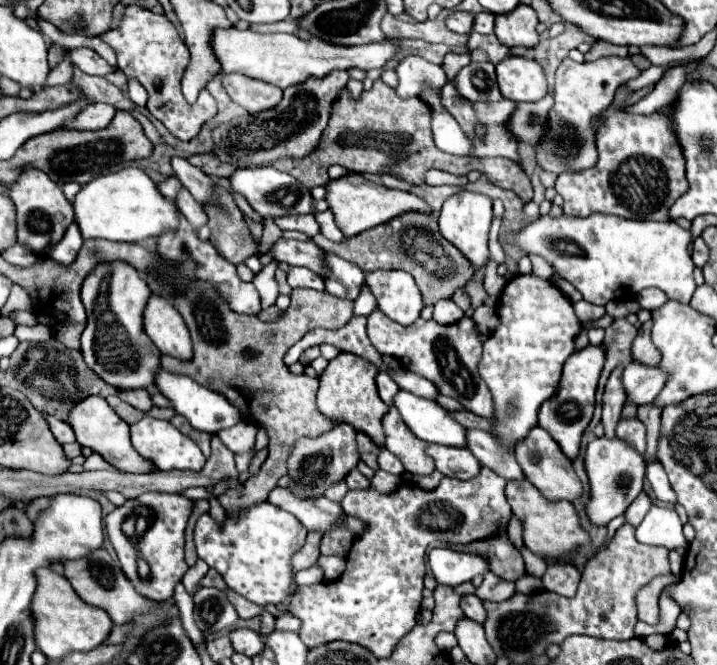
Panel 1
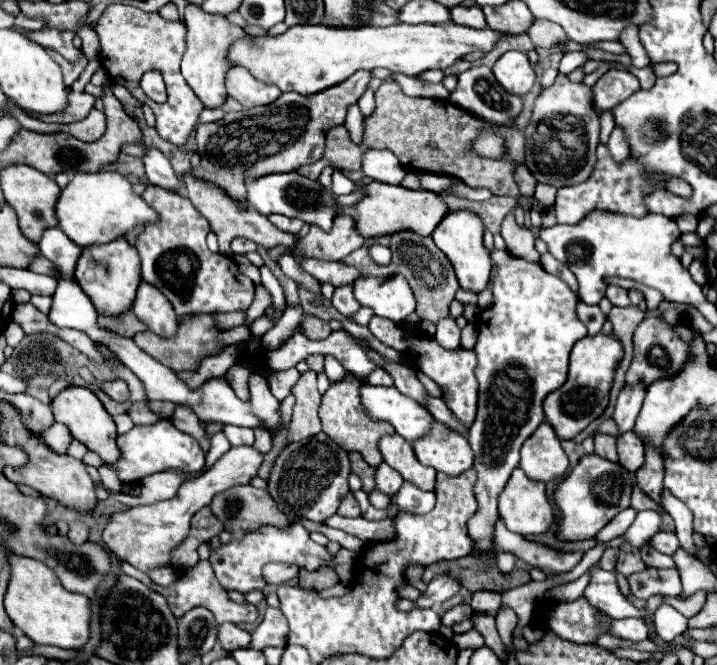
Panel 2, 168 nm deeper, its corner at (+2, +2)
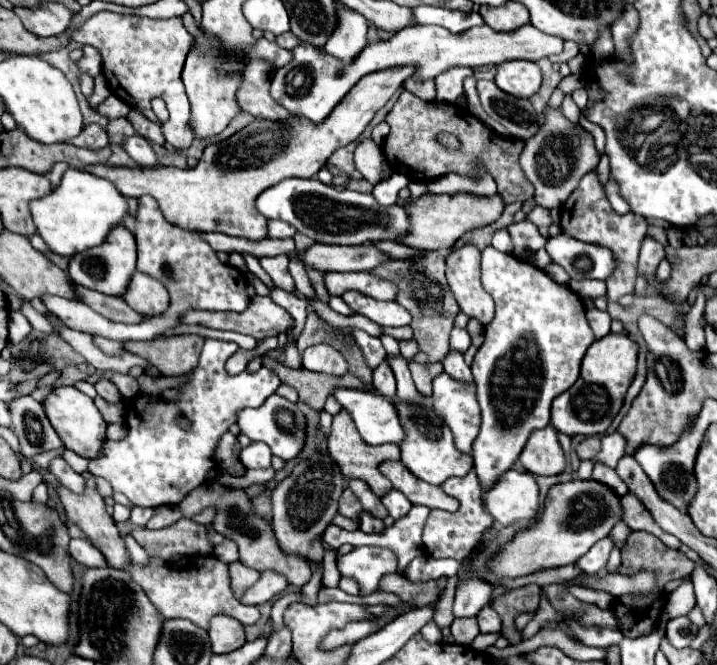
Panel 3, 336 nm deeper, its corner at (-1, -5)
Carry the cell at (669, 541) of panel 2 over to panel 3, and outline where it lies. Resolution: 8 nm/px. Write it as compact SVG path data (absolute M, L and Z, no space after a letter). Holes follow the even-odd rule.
M690 579L684 581L676 591L672 591L666 599L666 611L672 617L680 617L680 615L688 615L688 611L696 605L696 599L692 595L692 583Z

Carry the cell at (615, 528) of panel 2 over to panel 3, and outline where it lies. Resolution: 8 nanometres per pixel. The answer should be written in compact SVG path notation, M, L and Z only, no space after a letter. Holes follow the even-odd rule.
M604 537L600 539L600 543L596 543L586 555L582 555L576 563L584 573L600 573L606 567L606 561L614 549L614 539L612 537Z

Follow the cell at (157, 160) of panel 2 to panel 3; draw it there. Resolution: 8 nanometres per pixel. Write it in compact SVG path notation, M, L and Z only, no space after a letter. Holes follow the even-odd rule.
M134 135L134 137L128 137L126 143L124 143L124 149L128 151L128 155L144 169L152 169L152 167L158 167L158 157L150 145L148 139L140 137L140 135Z

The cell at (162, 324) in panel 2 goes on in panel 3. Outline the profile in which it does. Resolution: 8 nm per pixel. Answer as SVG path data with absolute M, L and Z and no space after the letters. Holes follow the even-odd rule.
M140 271L134 273L134 277L128 285L128 291L124 295L124 301L136 313L144 315L144 319L150 319L154 315L162 315L170 303L166 287L160 281L148 277Z

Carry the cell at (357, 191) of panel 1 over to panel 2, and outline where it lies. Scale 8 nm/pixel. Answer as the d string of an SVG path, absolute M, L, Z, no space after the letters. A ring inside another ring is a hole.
M371 182L369 186L363 186L369 194L357 202L357 230L365 238L375 238L375 236L391 236L403 230L415 232L419 236L431 236L437 224L445 218L449 212L447 202L441 200L439 194L429 192L429 190L409 190L403 186L391 186L383 182Z

